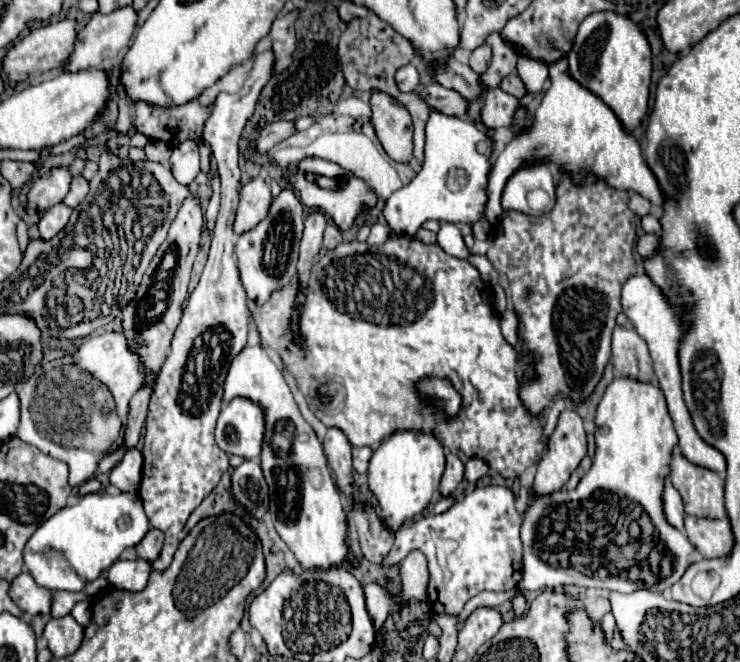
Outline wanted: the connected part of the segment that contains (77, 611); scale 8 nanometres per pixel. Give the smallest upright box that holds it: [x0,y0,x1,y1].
[70,600,90,626]

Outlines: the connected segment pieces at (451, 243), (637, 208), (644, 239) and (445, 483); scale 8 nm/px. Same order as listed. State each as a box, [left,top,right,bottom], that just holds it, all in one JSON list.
[[438,224,468,258],[628,194,652,216],[638,234,660,260],[440,452,464,498]]

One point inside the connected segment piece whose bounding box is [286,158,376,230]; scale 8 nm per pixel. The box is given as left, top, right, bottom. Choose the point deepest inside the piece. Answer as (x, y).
(344, 206)

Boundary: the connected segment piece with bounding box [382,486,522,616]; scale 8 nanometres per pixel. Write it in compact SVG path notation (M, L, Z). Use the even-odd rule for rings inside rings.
M484 486L484 488L476 488L476 490L470 492L462 502L454 504L454 506L452 506L450 510L446 510L444 514L438 514L438 516L424 516L424 518L420 518L420 520L412 520L410 524L408 524L408 522L402 524L402 528L396 532L396 542L394 542L390 554L384 558L382 566L384 566L384 568L390 568L390 566L394 566L394 564L400 564L402 558L406 558L406 554L408 554L410 550L424 548L424 554L426 554L426 558L428 558L428 570L430 570L430 582L428 582L428 604L430 604L430 610L432 610L434 614L452 614L452 616L456 616L456 614L462 612L464 604L466 604L472 596L480 594L482 590L504 592L504 590L512 590L512 588L516 588L516 584L520 582L520 570L522 570L522 540L520 540L520 524L522 524L522 518L520 518L520 514L518 514L516 508L514 508L514 494L512 494L508 488L504 488L504 486ZM436 538L440 538L440 540L452 540L452 542L458 544L458 548L456 548L454 552L450 552L450 554L444 556L444 566L438 562L438 548L436 548L436 542L434 542Z

